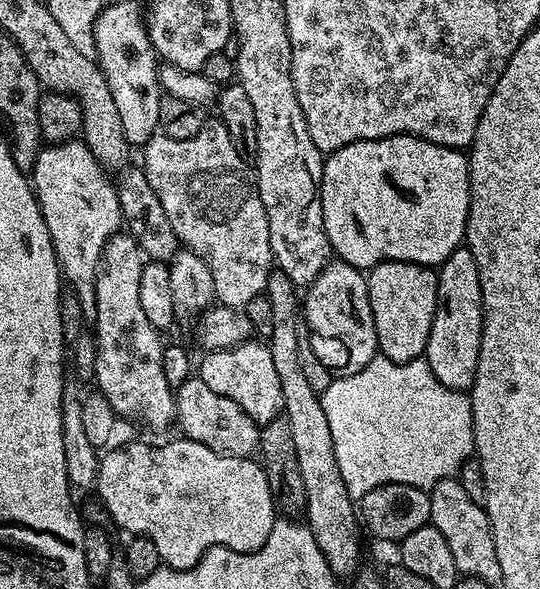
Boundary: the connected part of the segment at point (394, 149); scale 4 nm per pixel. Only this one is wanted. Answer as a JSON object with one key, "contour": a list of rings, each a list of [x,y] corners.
{"contour":[[[420,136],[359,140],[342,146],[337,152],[327,153],[320,201],[324,229],[332,251],[350,266],[369,270],[388,260],[439,266],[466,240],[470,206],[468,157],[459,148],[447,148]]]}

